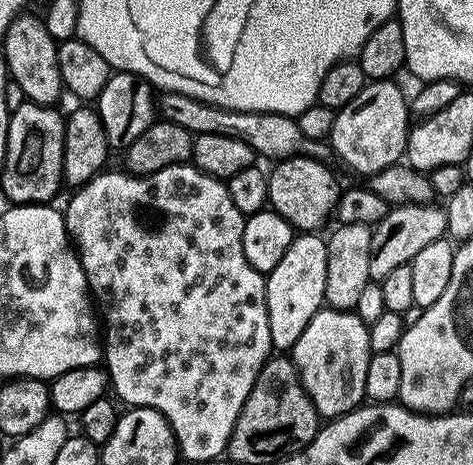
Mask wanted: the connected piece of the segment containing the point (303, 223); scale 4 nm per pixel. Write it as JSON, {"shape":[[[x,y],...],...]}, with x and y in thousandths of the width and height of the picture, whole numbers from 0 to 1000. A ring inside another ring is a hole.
{"shape":[[[596,340],[567,374],[567,443],[586,452],[634,499],[668,499],[691,469],[704,467],[723,400],[710,394],[702,366],[674,340]]]}

